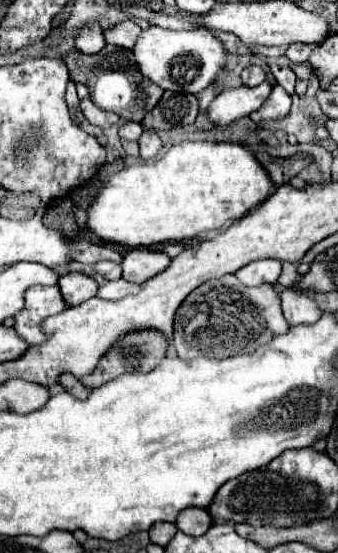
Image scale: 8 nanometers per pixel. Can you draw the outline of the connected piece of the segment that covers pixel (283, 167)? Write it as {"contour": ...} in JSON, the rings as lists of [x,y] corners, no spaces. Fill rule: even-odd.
{"contour":[[[257,153],[255,157],[265,167],[265,171],[269,173],[269,179],[277,187],[283,183],[289,183],[291,177],[295,177],[301,169],[305,169],[313,161],[309,155],[293,155],[287,159],[279,159],[279,157],[271,157],[269,153]]]}

